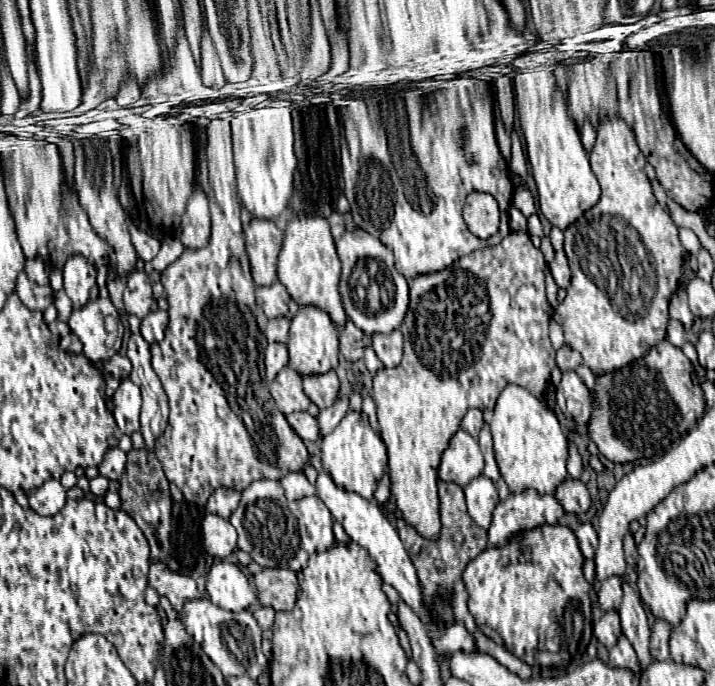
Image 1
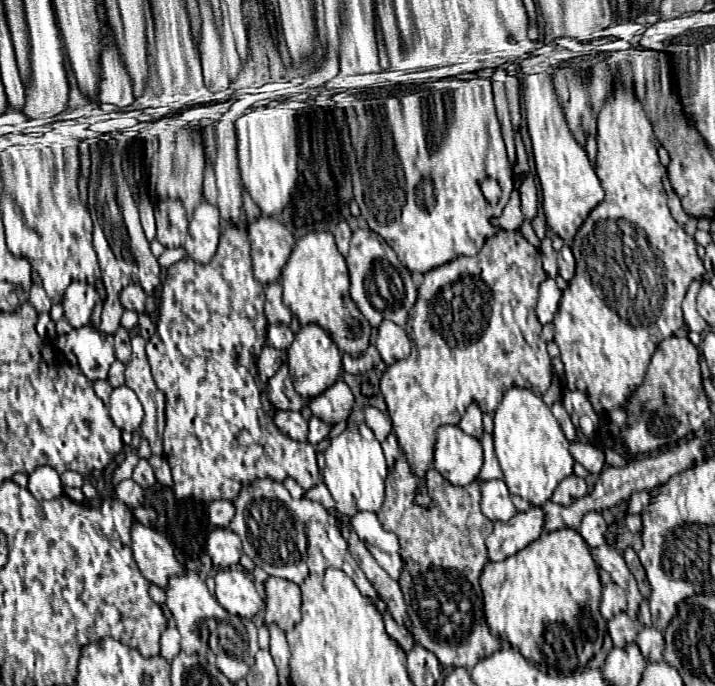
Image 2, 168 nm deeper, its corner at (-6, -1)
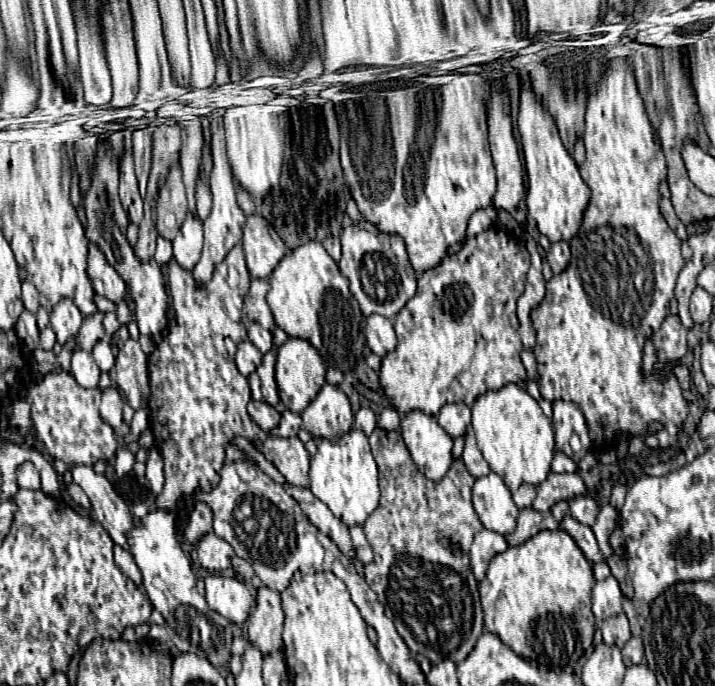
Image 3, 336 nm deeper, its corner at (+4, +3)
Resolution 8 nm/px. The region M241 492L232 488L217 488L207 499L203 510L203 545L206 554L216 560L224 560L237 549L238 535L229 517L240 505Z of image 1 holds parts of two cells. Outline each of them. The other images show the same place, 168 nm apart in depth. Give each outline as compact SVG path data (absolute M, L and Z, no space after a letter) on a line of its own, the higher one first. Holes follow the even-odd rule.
M217 488L207 499L203 510L205 513L221 516L225 520L231 517L231 514L240 505L241 492L232 488Z
M205 513L201 523L204 550L208 556L224 560L236 551L238 535L229 519Z

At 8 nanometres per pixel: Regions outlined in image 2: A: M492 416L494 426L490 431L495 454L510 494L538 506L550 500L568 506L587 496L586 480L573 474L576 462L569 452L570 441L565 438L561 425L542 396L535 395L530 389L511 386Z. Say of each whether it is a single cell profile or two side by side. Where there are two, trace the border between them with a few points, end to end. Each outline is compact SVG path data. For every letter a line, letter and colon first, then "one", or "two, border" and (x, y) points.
A: two, border (572, 474), (566, 476), (552, 490), (550, 499)

